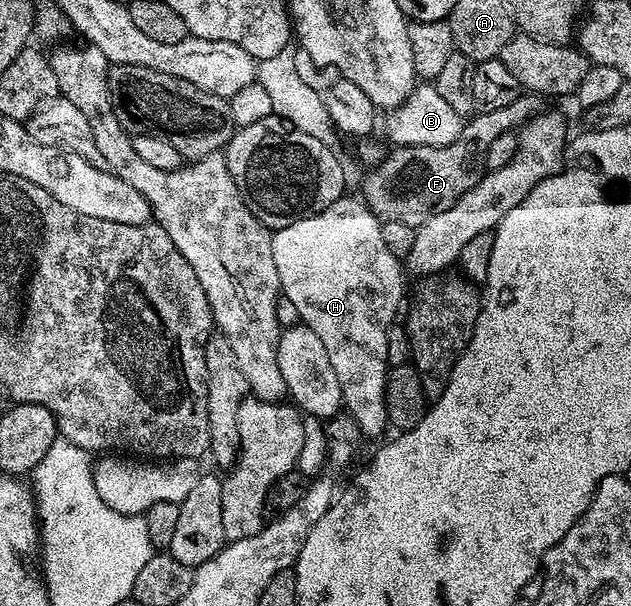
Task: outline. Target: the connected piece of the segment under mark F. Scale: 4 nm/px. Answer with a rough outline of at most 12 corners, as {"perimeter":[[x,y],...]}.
{"perimeter":[[520,92],[448,146],[392,148],[363,181],[380,222],[418,227],[481,180],[489,147],[544,112]]}

